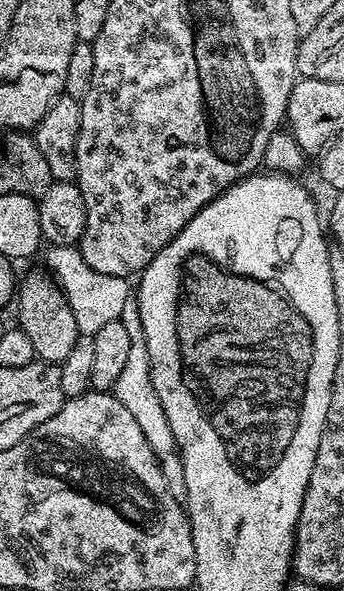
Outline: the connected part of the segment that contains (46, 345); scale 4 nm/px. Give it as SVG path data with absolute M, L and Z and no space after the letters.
M34 271L19 280L16 291L17 324L31 340L33 351L39 360L60 365L75 347L80 334L74 312L67 304L63 291L49 274L42 273Z

